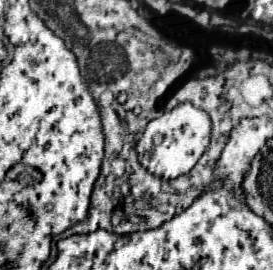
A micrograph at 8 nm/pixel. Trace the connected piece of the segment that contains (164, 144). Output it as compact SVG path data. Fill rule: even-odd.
M190 102L178 104L174 110L164 112L160 118L154 118L146 124L140 140L136 142L138 162L150 174L154 174L162 180L178 178L178 176L190 172L196 166L200 156L208 148L210 130L212 130L212 122L210 122L210 116L204 110L192 106ZM156 136L160 136L160 142L156 142Z

